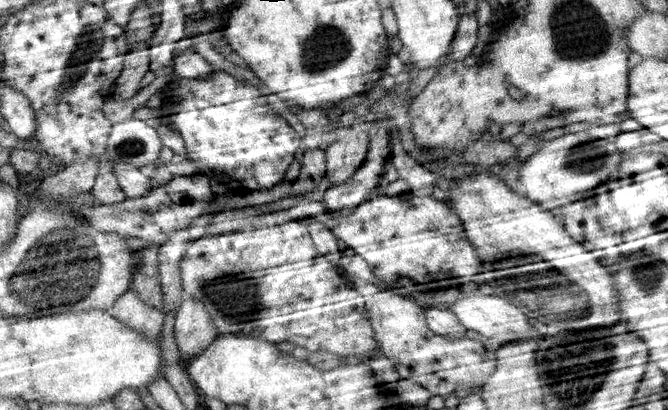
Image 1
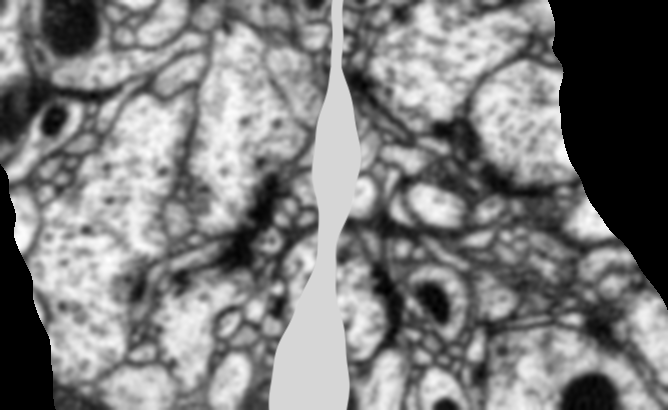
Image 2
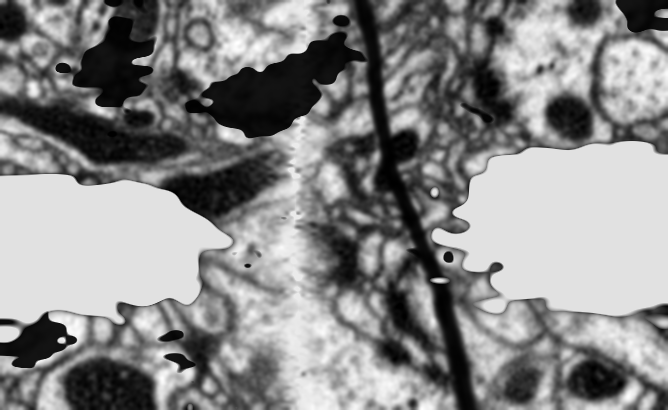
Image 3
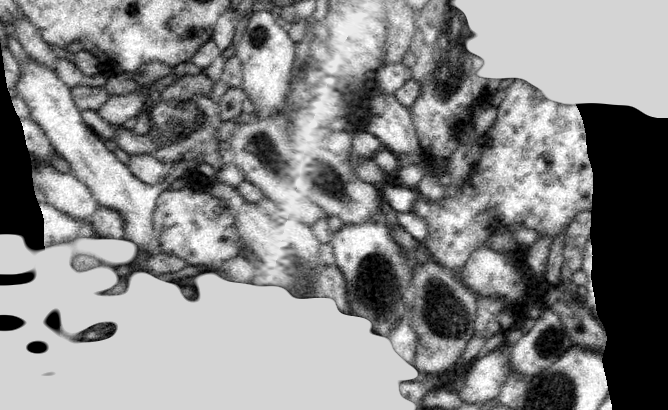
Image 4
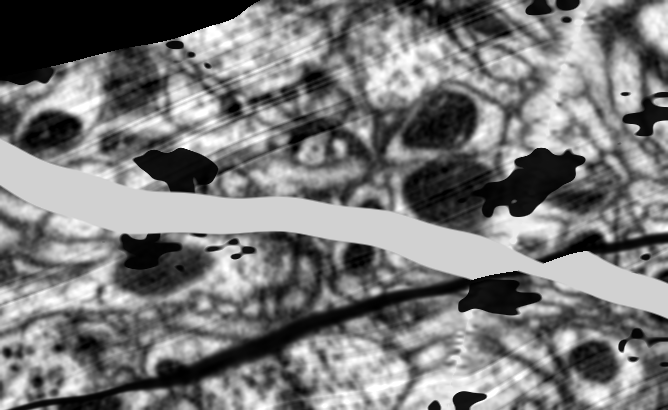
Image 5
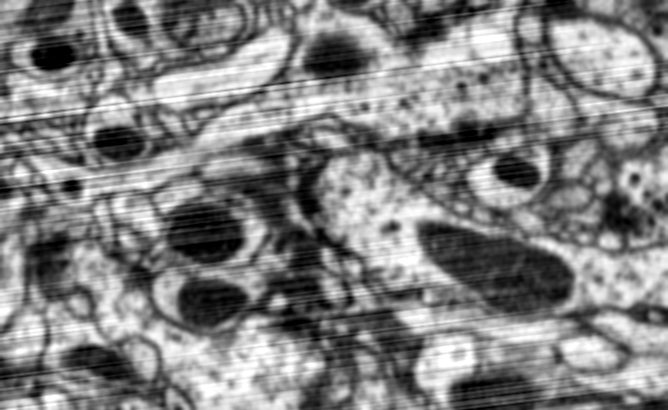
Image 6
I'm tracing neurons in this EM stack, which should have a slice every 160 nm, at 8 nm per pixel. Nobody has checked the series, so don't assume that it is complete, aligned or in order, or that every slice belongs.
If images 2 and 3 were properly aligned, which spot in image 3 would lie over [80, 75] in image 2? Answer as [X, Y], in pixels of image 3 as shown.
[174, 397]

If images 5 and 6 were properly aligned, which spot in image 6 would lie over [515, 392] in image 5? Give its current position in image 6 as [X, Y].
[201, 21]

